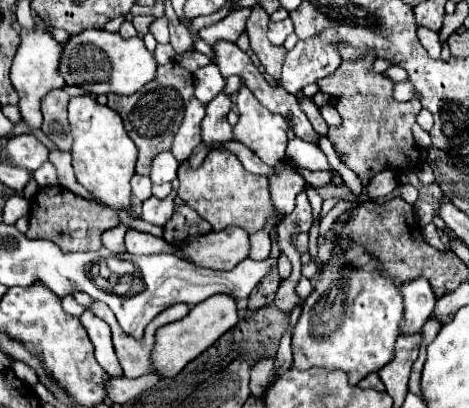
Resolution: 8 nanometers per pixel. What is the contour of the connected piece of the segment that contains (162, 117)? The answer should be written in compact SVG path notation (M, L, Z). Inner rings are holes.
M167 63L157 67L157 77L133 95L109 93L109 107L121 115L127 135L133 139L133 143L139 149L137 169L135 169L137 175L149 175L151 161L159 153L171 149L173 135L181 125L185 107L191 101L191 97L193 97L193 75L183 67L177 67L177 63Z

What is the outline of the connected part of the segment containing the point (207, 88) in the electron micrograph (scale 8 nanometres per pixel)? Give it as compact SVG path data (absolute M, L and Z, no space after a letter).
M205 65L195 71L195 97L201 105L207 105L213 97L217 97L225 87L225 79L221 77L215 65Z

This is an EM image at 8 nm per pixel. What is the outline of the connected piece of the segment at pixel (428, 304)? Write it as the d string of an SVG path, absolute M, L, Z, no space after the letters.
M415 279L405 283L401 287L401 293L405 301L405 319L403 319L401 333L415 335L421 331L423 323L429 319L437 299L425 279Z

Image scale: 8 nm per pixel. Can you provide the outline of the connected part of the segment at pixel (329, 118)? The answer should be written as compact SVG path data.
M329 104L321 106L319 112L329 126L339 126L341 124L341 118L333 106Z

